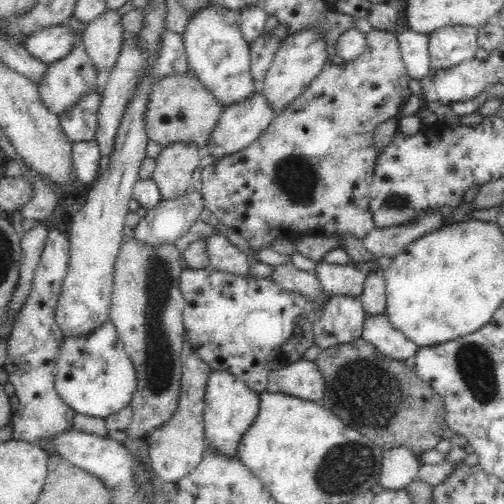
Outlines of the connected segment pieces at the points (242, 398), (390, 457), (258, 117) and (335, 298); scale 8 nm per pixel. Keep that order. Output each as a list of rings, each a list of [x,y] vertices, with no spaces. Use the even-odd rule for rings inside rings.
[[[210,369],[204,391],[203,421],[205,443],[220,453],[237,458],[237,448],[242,433],[252,424],[259,405],[259,393],[228,371]]]
[[[396,446],[383,451],[382,468],[379,484],[384,489],[400,490],[416,480],[416,473],[421,462],[409,448]]]
[[[257,90],[248,96],[248,100],[240,100],[223,107],[223,112],[216,129],[210,134],[210,144],[204,153],[216,154],[218,156],[228,156],[237,150],[248,146],[254,142],[262,132],[271,124],[274,119],[274,107],[264,95],[262,90]]]
[[[330,295],[322,316],[314,322],[314,343],[325,349],[333,344],[350,342],[361,336],[364,321],[361,295]]]

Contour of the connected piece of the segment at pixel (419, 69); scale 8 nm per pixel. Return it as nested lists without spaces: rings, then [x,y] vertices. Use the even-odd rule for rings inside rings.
[[[404,30],[397,34],[400,57],[407,69],[410,79],[420,81],[428,75],[430,54],[428,53],[428,34],[418,34],[412,30]]]

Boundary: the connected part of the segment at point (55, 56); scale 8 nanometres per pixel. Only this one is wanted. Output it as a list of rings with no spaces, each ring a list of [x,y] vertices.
[[[52,25],[27,35],[21,43],[32,59],[48,64],[62,60],[70,52],[74,39],[67,26]]]

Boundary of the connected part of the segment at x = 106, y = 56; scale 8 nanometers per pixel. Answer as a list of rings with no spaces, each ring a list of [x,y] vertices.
[[[110,8],[87,24],[83,43],[98,71],[114,68],[122,48],[122,32],[121,16]]]

